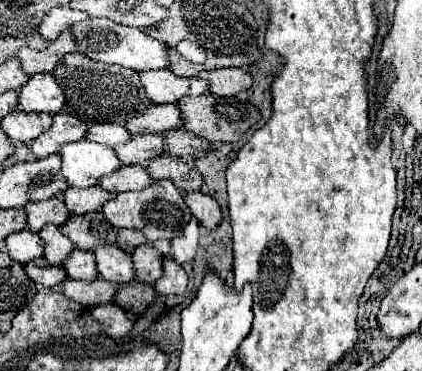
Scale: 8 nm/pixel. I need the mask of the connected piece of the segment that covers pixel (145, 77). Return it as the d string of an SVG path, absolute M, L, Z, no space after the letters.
M170 69L142 71L140 79L146 89L146 95L154 103L178 103L182 97L202 95L210 89L208 81L198 77L190 77L190 79L176 77Z

